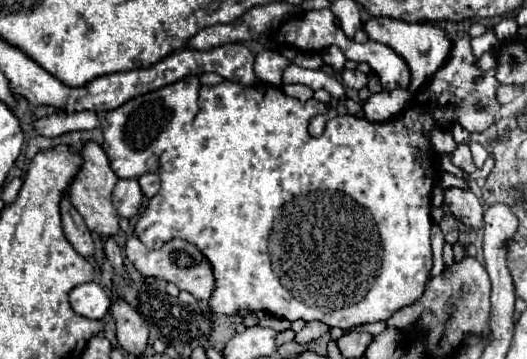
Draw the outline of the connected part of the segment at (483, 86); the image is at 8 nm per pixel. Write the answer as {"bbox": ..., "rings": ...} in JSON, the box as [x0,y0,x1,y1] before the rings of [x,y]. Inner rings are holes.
{"bbox":[133,37,499,329],"rings":[[[461,37],[455,39],[453,51],[449,61],[445,63],[445,67],[441,67],[437,71],[437,75],[433,75],[433,79],[429,81],[427,89],[417,93],[415,99],[409,103],[423,107],[425,111],[433,113],[429,119],[427,113],[421,115],[421,121],[411,121],[409,109],[405,109],[403,115],[383,121],[383,123],[373,123],[367,119],[353,119],[351,115],[343,115],[343,117],[333,117],[325,123],[325,129],[319,137],[311,137],[309,135],[309,121],[315,115],[323,115],[327,113],[327,107],[317,101],[317,99],[309,99],[309,101],[299,101],[293,99],[289,95],[285,95],[279,87],[273,87],[269,83],[257,83],[251,87],[245,87],[241,83],[233,83],[233,81],[223,81],[219,85],[201,85],[199,89],[199,113],[195,115],[195,119],[191,123],[187,123],[183,127],[183,133],[179,135],[177,143],[163,151],[159,157],[159,179],[161,179],[161,189],[155,197],[149,199],[147,207],[143,209],[143,213],[139,215],[133,233],[141,239],[141,243],[147,249],[161,249],[167,241],[171,239],[185,239],[189,243],[193,243],[195,247],[199,247],[199,251],[213,263],[213,271],[217,275],[217,287],[209,299],[209,305],[213,311],[217,313],[225,313],[225,315],[235,315],[241,311],[255,311],[255,309],[263,309],[267,313],[273,313],[275,317],[285,317],[289,321],[297,321],[297,319],[305,319],[305,321],[323,321],[329,327],[341,327],[341,329],[349,329],[355,325],[365,325],[365,323],[375,323],[375,321],[387,321],[395,311],[413,305],[423,293],[425,293],[425,285],[431,277],[431,267],[433,267],[433,253],[431,253],[431,189],[437,183],[437,157],[431,151],[431,145],[425,137],[427,131],[435,129],[437,123],[447,127],[451,121],[453,123],[461,123],[469,133],[473,131],[483,131],[489,125],[493,125],[497,121],[497,111],[499,105],[495,101],[495,89],[499,87],[497,79],[495,79],[495,69],[491,69],[489,73],[481,73],[477,67],[477,61],[471,53],[471,45],[469,45],[469,37]],[[483,103],[485,109],[479,109],[477,105]],[[425,161],[429,161],[429,171],[425,169]]]}

